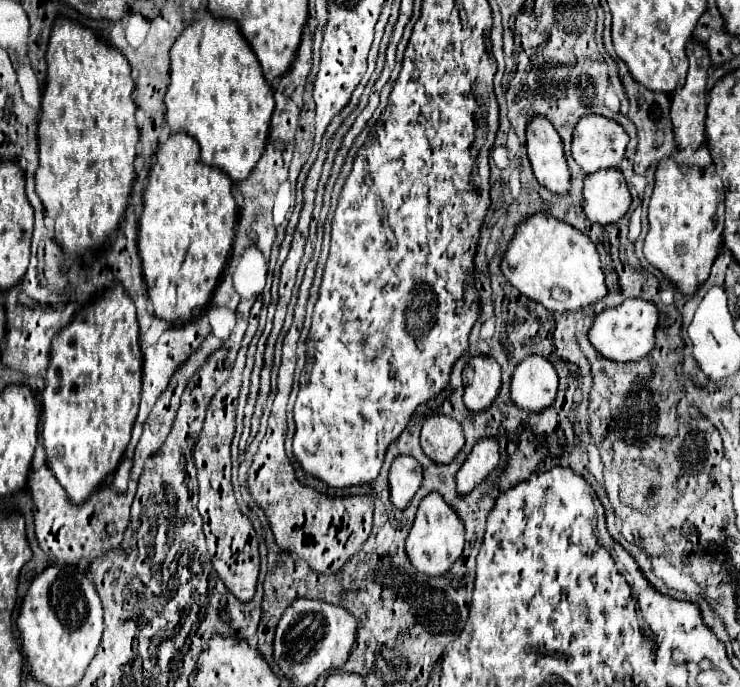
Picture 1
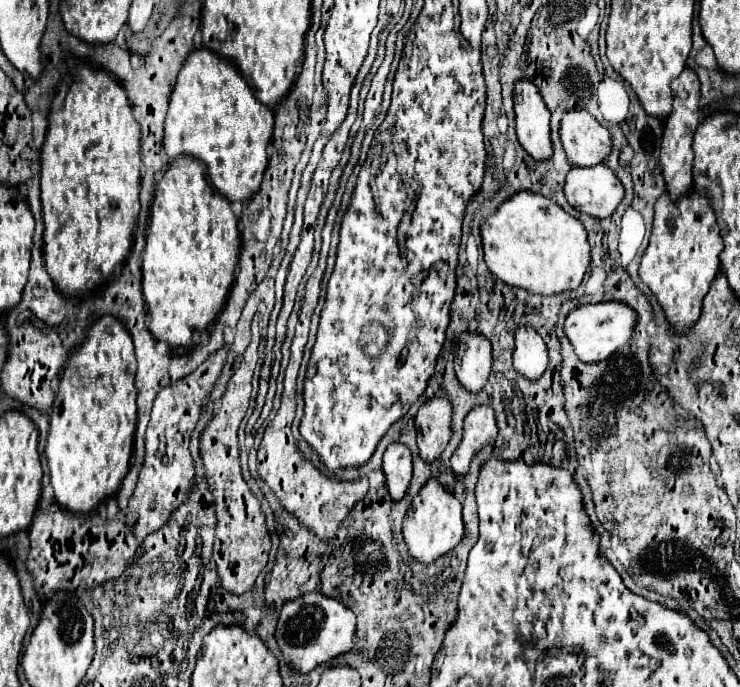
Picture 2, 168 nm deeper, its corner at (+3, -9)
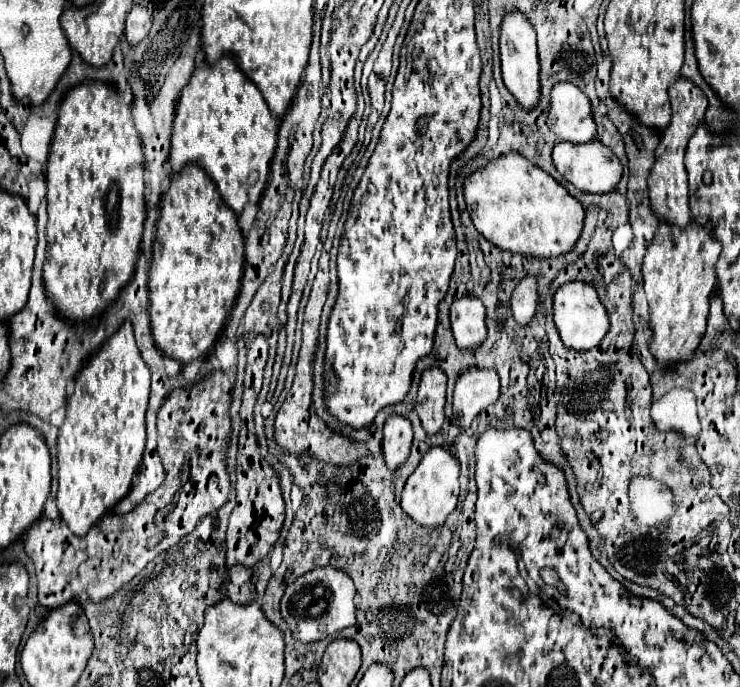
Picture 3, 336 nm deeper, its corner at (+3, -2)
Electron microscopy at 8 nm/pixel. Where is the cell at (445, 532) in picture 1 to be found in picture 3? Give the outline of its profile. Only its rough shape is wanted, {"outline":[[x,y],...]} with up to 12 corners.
{"outline":[[431,447],[407,479],[401,507],[437,529],[455,511],[459,463]]}

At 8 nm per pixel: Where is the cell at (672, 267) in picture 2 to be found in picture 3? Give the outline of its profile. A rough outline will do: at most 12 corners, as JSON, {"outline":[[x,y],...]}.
{"outline":[[661,223],[643,259],[651,353],[691,359],[717,289],[709,223]]}

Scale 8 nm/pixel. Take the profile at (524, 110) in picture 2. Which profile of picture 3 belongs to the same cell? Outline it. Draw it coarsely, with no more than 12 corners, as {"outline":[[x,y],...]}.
{"outline":[[519,11],[501,25],[505,87],[525,111],[541,97],[535,31]]}

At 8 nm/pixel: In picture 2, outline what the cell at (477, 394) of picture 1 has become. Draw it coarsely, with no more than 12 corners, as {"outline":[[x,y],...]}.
{"outline":[[481,332],[457,338],[455,374],[479,392],[491,374],[491,342]]}

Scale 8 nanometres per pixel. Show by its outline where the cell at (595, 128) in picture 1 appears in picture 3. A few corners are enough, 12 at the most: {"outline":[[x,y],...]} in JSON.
{"outline":[[573,83],[553,87],[547,123],[561,141],[597,133],[591,101]]}

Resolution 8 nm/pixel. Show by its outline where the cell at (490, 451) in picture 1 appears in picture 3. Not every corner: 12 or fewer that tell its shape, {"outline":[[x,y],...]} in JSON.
{"outline":[[493,369],[465,371],[453,395],[461,429],[499,399]]}

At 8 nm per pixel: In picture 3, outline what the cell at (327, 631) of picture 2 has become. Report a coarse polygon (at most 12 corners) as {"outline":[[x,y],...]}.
{"outline":[[319,567],[285,589],[281,617],[317,643],[357,623],[355,585]]}

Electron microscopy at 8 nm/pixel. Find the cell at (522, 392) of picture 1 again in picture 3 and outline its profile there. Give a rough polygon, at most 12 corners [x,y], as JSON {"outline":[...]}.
{"outline":[[527,275],[513,291],[511,311],[525,329],[537,311],[537,283]]}

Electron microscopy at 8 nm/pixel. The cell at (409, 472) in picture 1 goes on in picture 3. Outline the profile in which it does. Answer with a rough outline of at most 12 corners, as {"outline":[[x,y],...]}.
{"outline":[[405,417],[383,427],[383,457],[391,471],[411,451],[413,429]]}

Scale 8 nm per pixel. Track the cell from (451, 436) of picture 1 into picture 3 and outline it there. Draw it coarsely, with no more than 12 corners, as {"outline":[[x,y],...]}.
{"outline":[[427,369],[415,411],[429,437],[439,433],[447,377]]}

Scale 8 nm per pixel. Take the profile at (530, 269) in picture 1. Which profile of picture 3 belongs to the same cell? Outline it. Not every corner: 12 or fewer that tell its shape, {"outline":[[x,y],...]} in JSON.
{"outline":[[517,153],[465,181],[477,231],[513,255],[553,259],[585,211]]}

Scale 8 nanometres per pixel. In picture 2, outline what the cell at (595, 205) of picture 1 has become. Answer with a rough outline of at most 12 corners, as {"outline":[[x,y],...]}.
{"outline":[[603,162],[573,166],[565,198],[595,218],[609,218],[623,184]]}

